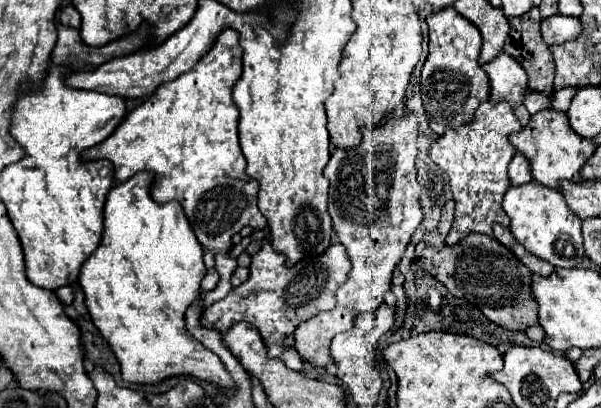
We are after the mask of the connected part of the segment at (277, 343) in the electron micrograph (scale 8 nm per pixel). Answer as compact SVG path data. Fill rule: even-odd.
M264 241L262 249L252 255L250 277L234 287L224 299L210 305L200 321L204 321L206 329L216 329L220 333L226 333L234 323L246 321L260 331L268 347L268 357L282 359L290 369L302 371L302 357L294 349L294 329L308 317L336 305L336 289L346 281L348 271L350 259L338 241L330 245L328 253L304 259L294 267L286 267L285 256L276 253L270 241Z

